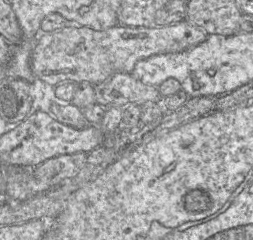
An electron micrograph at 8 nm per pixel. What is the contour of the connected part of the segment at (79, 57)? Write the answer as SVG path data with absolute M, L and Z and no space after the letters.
M186 20L154 28L116 25L103 31L67 24L57 31L39 35L31 53L31 69L36 77L52 86L64 81L86 81L96 86L115 73L132 73L139 60L189 50L207 37L202 28Z

